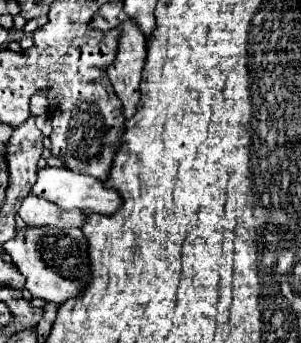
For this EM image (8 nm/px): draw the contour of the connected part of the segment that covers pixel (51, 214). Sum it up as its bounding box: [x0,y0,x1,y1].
[19,195,85,229]

